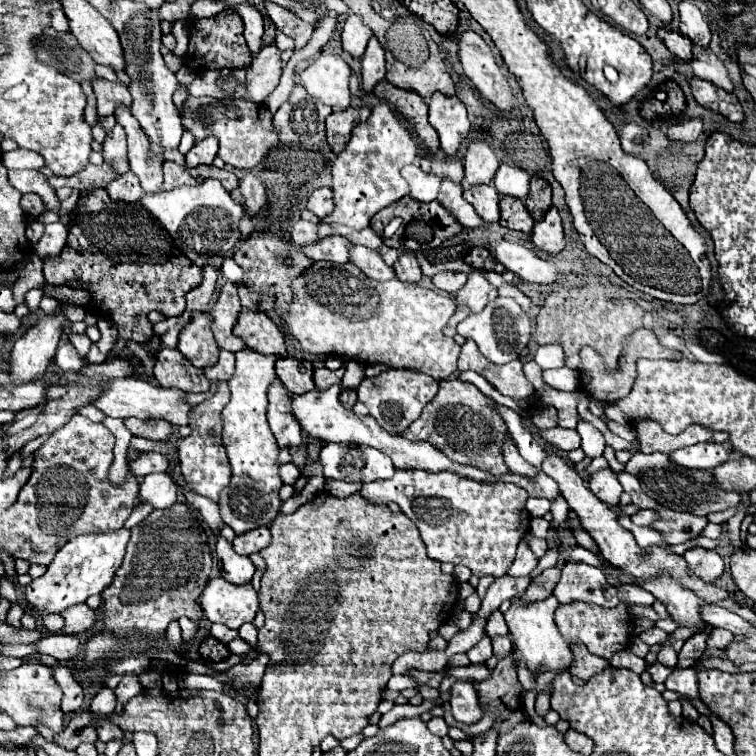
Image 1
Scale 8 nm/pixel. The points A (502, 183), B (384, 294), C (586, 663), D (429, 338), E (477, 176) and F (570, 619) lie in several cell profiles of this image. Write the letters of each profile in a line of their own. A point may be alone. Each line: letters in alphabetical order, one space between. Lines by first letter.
A
B D
C
E
F

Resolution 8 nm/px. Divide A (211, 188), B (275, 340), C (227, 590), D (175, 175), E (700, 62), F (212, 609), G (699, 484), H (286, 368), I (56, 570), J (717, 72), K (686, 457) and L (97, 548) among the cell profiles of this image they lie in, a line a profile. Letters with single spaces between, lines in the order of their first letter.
A
B
C F
D
E J
G
H
I L
K

